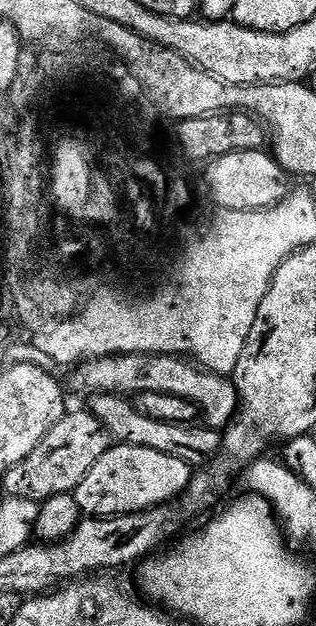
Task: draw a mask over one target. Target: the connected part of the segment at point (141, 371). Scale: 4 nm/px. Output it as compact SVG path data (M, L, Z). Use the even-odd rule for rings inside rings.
M117 355L101 363L104 364L100 367L100 375L92 368L92 365L85 366L88 368L80 375L81 385L89 387L89 392L123 393L128 397L146 391L170 393L174 397L182 397L183 399L190 400L191 403L198 408L203 422L213 429L223 429L227 427L238 410L235 382L233 382L229 376L215 375L213 371L204 370L203 367L197 365L195 362L189 361L187 358L174 355Z

